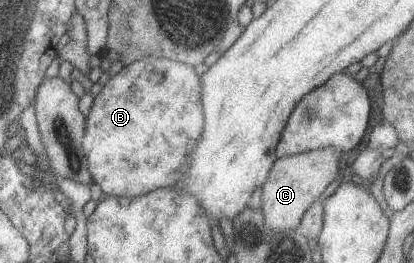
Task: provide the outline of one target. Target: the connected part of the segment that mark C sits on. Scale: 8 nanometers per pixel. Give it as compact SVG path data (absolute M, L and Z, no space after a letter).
M327 146L297 155L276 158L267 183L262 185L261 209L264 222L275 232L296 230L303 214L313 205L327 186L338 176L340 152Z

